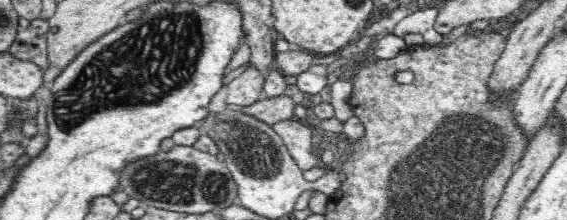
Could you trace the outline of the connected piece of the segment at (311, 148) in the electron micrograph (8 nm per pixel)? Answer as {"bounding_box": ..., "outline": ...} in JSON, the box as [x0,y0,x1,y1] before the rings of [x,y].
{"bounding_box":[271,118,320,171],"outline":[[[295,118],[280,119],[271,126],[284,141],[302,171],[320,164],[315,153],[316,146],[311,141],[312,129],[310,127],[304,126]]]}

